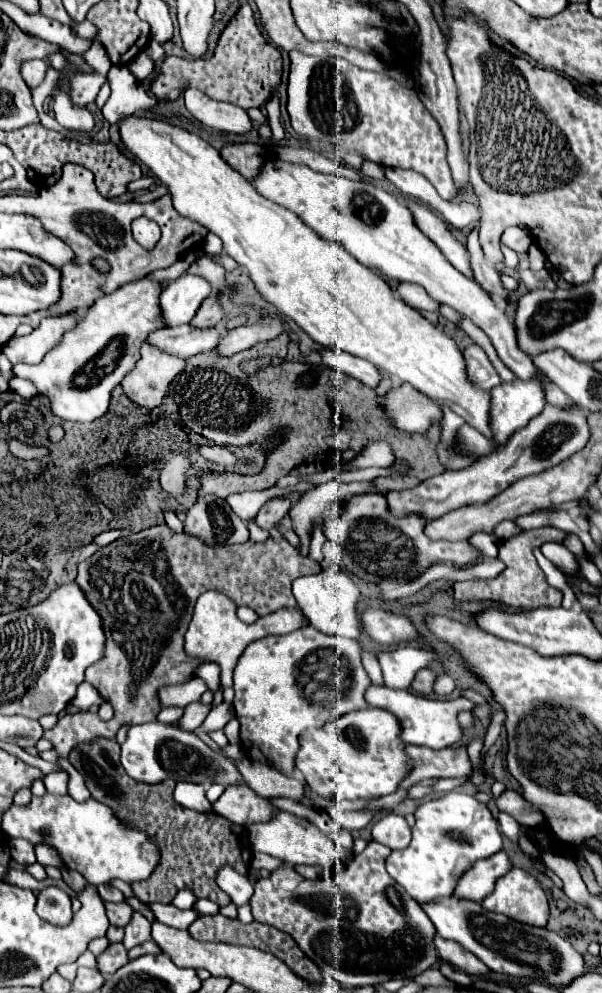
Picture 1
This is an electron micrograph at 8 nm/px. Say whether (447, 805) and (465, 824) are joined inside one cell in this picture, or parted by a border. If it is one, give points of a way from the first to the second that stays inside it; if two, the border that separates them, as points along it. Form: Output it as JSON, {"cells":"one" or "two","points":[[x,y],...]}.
{"cells":"one","points":[[455,814]]}

